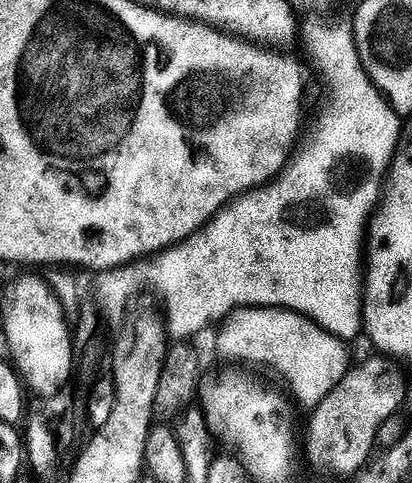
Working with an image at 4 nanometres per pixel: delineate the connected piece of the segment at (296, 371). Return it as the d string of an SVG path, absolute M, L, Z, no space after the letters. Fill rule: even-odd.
M253 307L237 309L224 318L220 329L220 349L228 357L240 361L254 361L265 365L284 376L283 384L290 390L297 402L314 407L322 403L338 387L338 383L348 374L349 346L333 333L312 322L311 317L302 313L293 313L290 309L270 309ZM244 360L244 361L242 361ZM296 397L297 398L296 398Z

